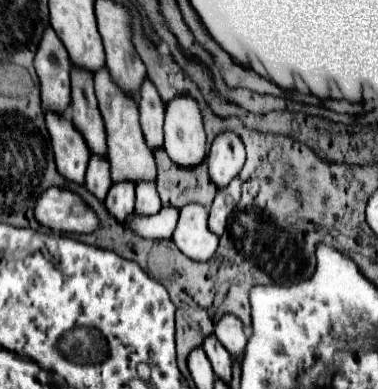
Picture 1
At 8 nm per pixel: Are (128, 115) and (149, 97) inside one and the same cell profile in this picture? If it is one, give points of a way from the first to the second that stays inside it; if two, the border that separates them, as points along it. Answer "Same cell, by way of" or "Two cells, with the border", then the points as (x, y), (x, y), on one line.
Two cells, with the border (137, 99), (139, 109), (139, 122), (142, 128), (142, 133), (144, 134), (144, 139), (148, 144), (148, 149), (150, 149), (150, 151), (153, 152)

